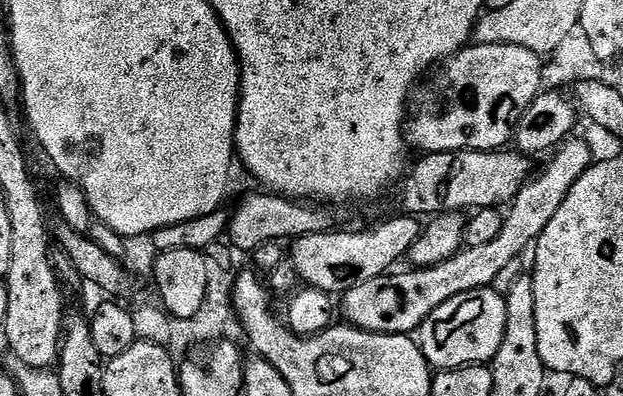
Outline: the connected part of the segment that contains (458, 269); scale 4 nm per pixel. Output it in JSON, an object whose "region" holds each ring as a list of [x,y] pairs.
{"region":[[[567,139],[549,157],[551,160],[543,166],[542,173],[539,176],[537,173],[533,178],[526,181],[518,197],[509,205],[508,211],[510,213],[508,211],[505,213],[500,234],[496,234],[496,238],[492,238],[492,242],[488,242],[485,246],[463,247],[462,251],[457,252],[452,258],[448,258],[448,262],[440,262],[431,268],[411,267],[409,269],[410,272],[394,270],[387,275],[372,278],[372,282],[360,282],[360,286],[352,286],[347,292],[341,293],[340,300],[342,300],[343,316],[341,319],[347,325],[359,328],[360,331],[379,332],[382,335],[414,334],[417,333],[423,322],[432,314],[432,310],[444,306],[444,302],[448,302],[448,298],[456,298],[468,290],[491,287],[495,283],[493,280],[526,247],[527,251],[537,241],[539,234],[544,230],[544,226],[548,226],[548,222],[552,222],[553,216],[556,215],[556,210],[560,210],[560,202],[564,202],[564,198],[568,198],[568,190],[572,190],[572,186],[576,186],[580,174],[584,174],[584,170],[590,168],[592,157],[590,157],[589,146],[582,140],[574,139]]]}

